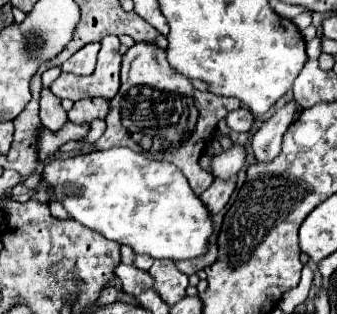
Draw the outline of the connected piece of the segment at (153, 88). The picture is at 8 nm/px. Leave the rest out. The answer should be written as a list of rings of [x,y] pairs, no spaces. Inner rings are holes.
[[[135,43],[127,49],[121,61],[121,89],[109,101],[109,113],[105,117],[107,129],[95,149],[129,147],[151,159],[171,161],[183,171],[195,195],[201,195],[215,179],[199,165],[199,157],[207,143],[213,139],[219,119],[229,109],[237,109],[239,99],[215,97],[209,91],[197,91],[191,81],[169,67],[165,49],[155,43]]]

